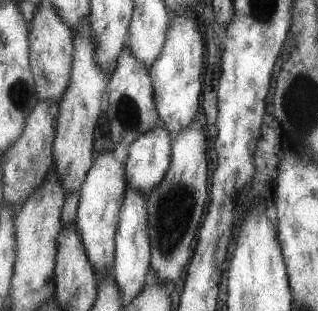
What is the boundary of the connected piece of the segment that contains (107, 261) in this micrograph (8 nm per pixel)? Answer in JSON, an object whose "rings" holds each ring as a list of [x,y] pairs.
{"rings":[[[101,152],[94,159],[86,179],[80,186],[80,203],[75,223],[80,228],[87,258],[96,269],[98,279],[101,279],[114,263],[115,235],[120,221],[119,213],[125,193],[129,188],[125,169],[126,162],[117,161],[113,152]]]}

